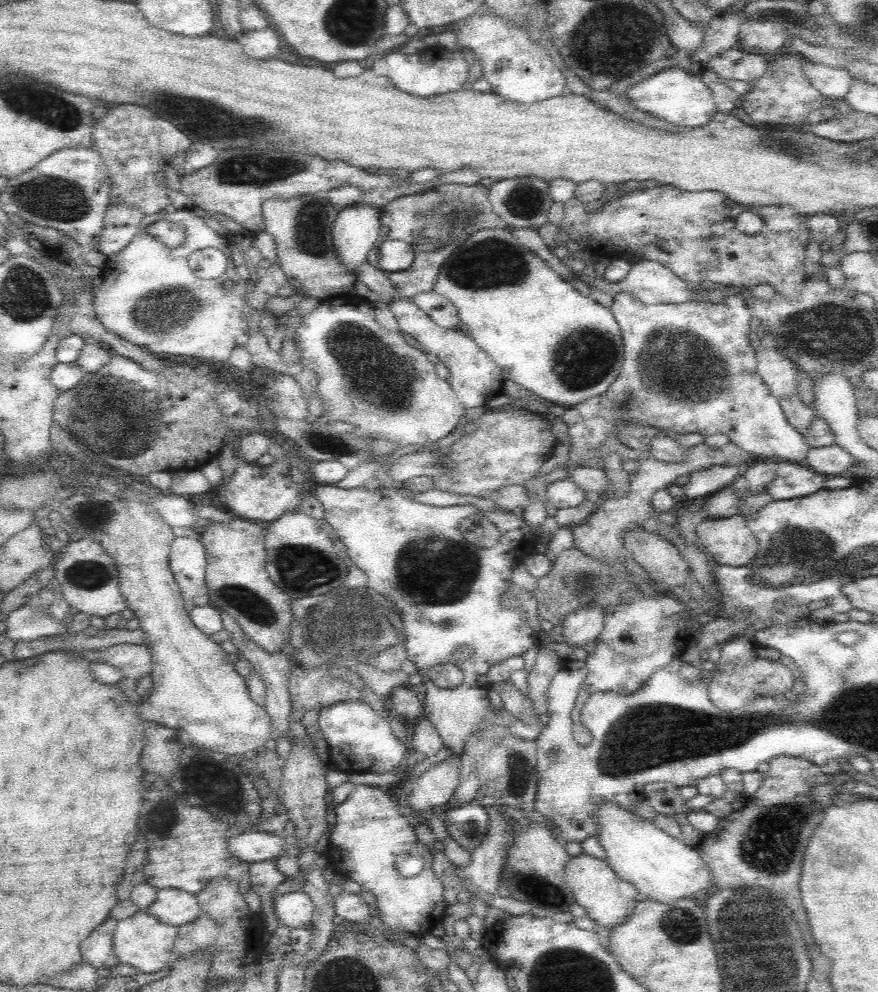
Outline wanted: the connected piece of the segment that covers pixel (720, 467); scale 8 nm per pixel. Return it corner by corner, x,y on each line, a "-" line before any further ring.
716,464
690,473
688,483
683,486
684,498
713,495
716,491
732,485
742,475
743,470
744,467
739,464

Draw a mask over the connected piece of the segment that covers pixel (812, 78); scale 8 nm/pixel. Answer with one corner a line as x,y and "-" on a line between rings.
802,59
803,71
812,86
829,100
844,102
846,93
853,83
851,74
846,69
832,68
818,62

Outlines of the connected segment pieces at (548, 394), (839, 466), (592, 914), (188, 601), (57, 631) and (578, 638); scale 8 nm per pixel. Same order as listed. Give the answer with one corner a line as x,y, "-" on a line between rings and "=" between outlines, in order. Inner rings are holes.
488,228
472,234
442,264
433,291
445,296
456,307
470,336
498,365
503,379
520,384
538,394
538,398
574,406
593,396
603,395
620,372
623,338
611,308
582,296
566,278
558,276
506,229
=
836,443
830,444
830,446
811,448
806,460
808,460
809,468
814,472
821,475
830,474
831,477
836,474
849,474
856,464
854,457
=
584,853
571,857
566,865
565,880
573,892
575,907
581,907
586,912
586,916
596,920
602,926
608,926
610,930
634,912
636,896
634,898
626,897
619,891
620,880
605,858
599,859
=
198,535
176,537
169,552
169,565
185,607
195,607
194,598
204,592
207,556
=
23,605
8,614
5,635
17,643
58,636
70,628
72,626
65,622
55,622
52,616
37,612
32,606
=
589,605
564,618
563,636
568,644
582,647
587,642
595,642
604,628
604,609

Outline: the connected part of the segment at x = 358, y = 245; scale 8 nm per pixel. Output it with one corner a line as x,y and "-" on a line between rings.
372,205
346,207
337,214
332,225
332,240
345,269
355,272
367,261
380,231
380,210

